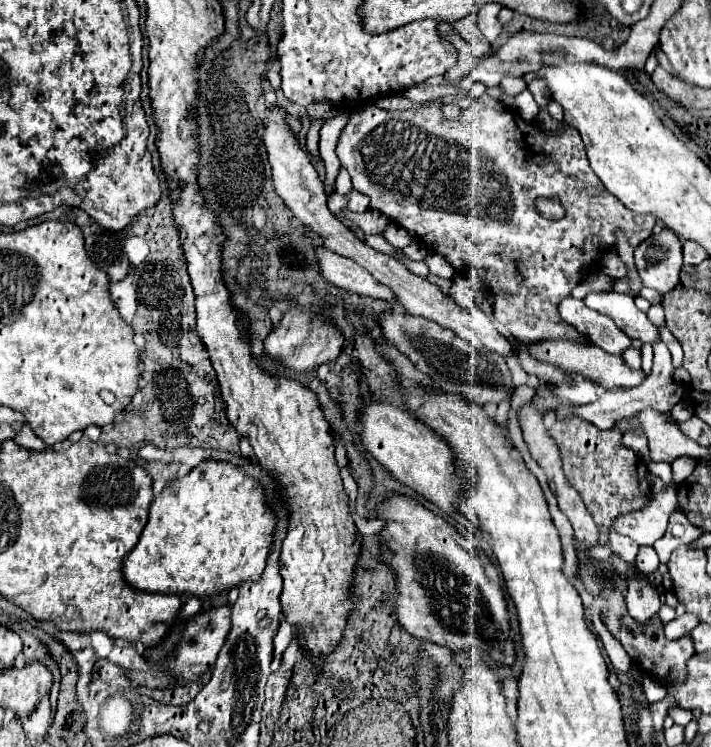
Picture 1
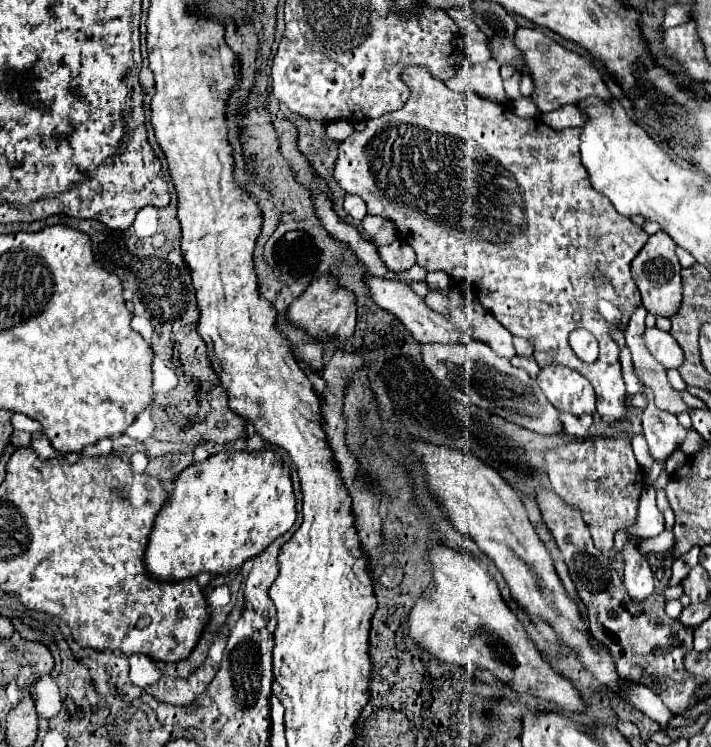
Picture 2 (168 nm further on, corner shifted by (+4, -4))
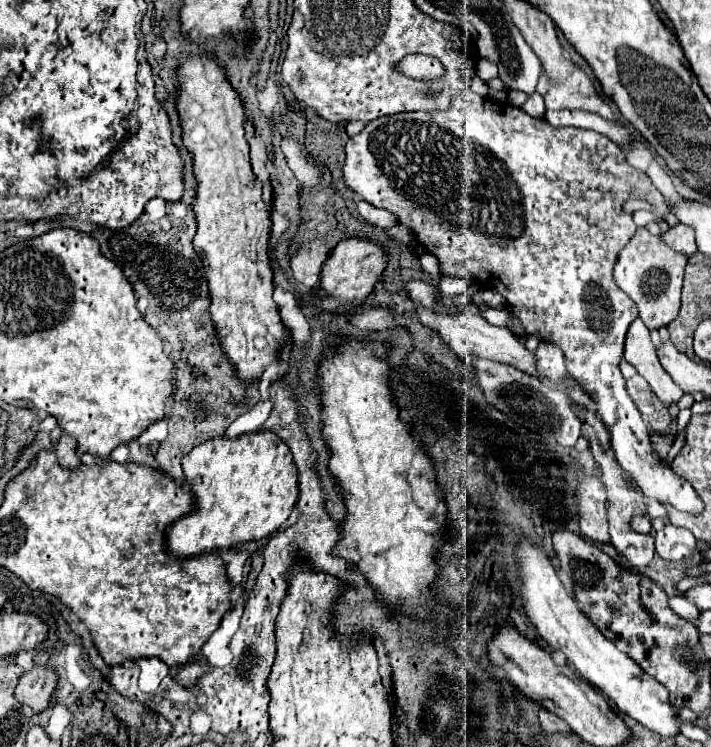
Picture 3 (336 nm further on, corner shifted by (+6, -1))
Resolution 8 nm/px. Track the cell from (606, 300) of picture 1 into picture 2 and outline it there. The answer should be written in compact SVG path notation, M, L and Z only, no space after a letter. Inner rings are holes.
M646 327L642 333L642 341L646 349L666 367L666 369L678 369L682 365L682 349L676 343L676 339L658 327Z

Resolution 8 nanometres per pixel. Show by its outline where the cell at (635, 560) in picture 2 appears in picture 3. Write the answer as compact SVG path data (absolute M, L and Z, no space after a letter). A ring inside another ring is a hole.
M588 438L594 460L600 468L600 480L606 488L606 510L608 510L608 532L610 532L610 540L614 544L614 548L618 550L618 554L622 558L626 558L632 566L648 566L654 558L654 536L652 534L640 534L636 530L632 530L630 522L634 516L644 516L648 512L644 494L640 490L636 490L634 486L630 486L626 482L626 478L622 478L622 470L618 466L618 462L612 458L612 454L608 450L604 450L594 438Z

